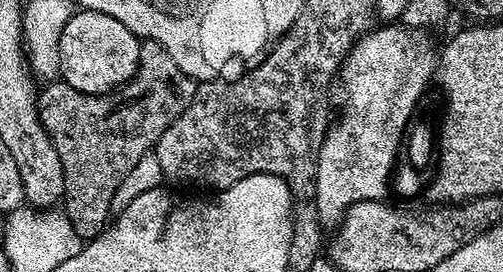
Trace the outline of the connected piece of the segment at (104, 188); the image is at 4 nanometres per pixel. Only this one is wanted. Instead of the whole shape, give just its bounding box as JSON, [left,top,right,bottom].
[37,41,198,241]

